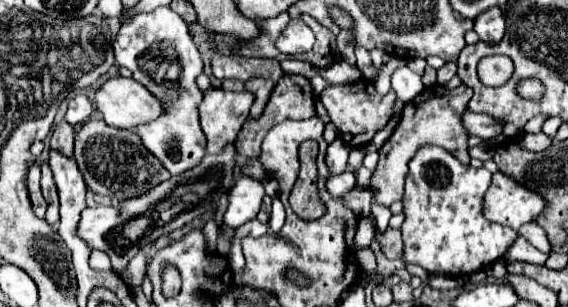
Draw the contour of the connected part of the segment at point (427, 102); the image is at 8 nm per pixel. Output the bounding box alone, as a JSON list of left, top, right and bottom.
[370,84,473,206]

